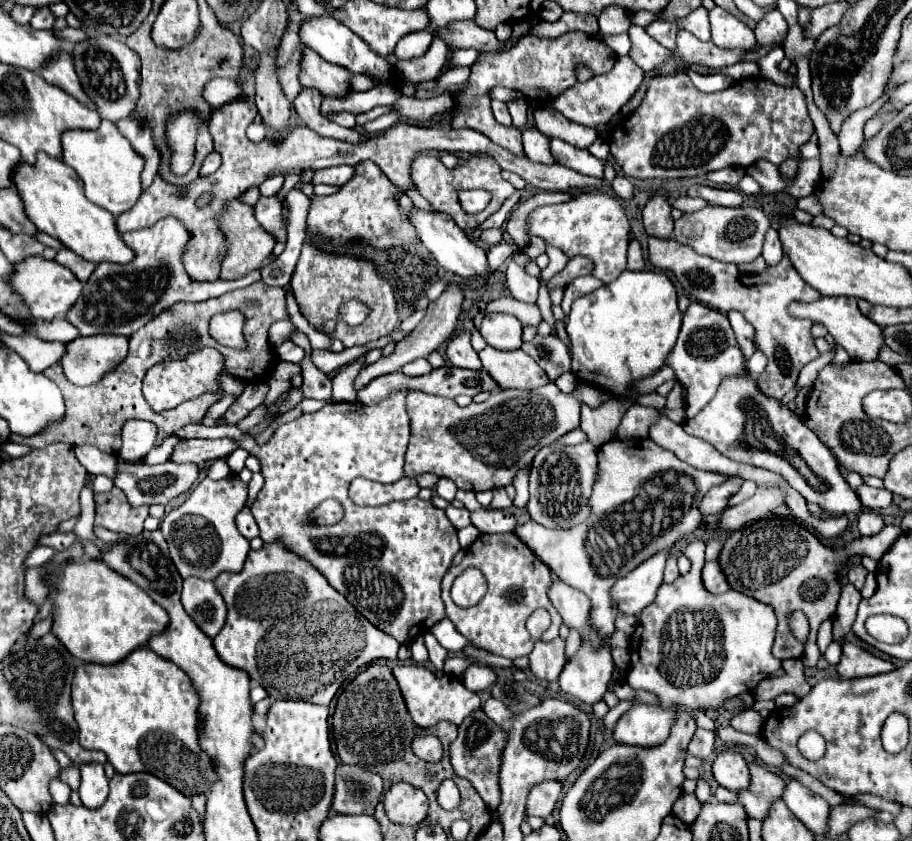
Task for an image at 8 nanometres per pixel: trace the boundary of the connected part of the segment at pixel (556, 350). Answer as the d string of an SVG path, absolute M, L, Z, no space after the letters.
M536 335L530 343L524 343L522 349L538 361L538 365L544 369L544 373L556 381L562 373L570 371L570 355L566 345L558 337L540 337Z

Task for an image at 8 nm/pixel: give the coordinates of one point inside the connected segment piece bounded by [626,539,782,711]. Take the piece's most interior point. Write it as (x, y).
(690, 643)

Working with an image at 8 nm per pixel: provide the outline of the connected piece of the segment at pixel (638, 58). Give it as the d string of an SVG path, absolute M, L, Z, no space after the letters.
M630 25L628 37L632 43L628 55L636 65L664 65L664 61L668 61L672 57L672 51L664 49L640 25Z

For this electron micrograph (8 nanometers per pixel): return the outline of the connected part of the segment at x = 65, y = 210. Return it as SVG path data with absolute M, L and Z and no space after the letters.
M46 153L36 155L36 163L30 165L26 161L20 161L12 173L12 185L18 191L18 195L24 201L26 217L44 233L60 239L64 247L72 249L80 257L100 263L100 261L112 261L112 263L126 263L132 261L134 253L124 245L122 237L116 231L114 215L106 209L90 203L84 197L82 181L76 177L68 165L62 163L62 159L52 159Z

